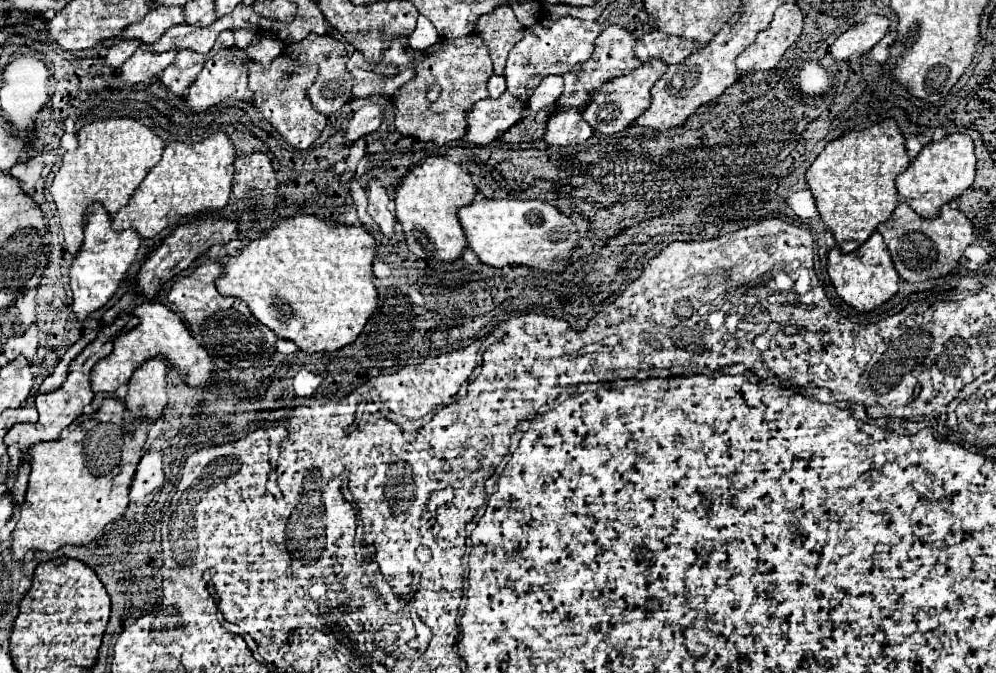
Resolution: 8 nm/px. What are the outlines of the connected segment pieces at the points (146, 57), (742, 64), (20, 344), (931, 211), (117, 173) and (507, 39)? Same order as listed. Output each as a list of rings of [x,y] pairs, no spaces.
[[[142,43],[136,53],[120,67],[120,75],[122,75],[122,81],[126,85],[136,85],[136,83],[144,83],[148,81],[150,77],[162,73],[172,61],[174,61],[174,55],[176,55],[176,49],[174,51],[164,51],[164,53],[156,53],[156,51],[146,51],[146,43]]]
[[[794,1],[784,3],[774,13],[772,23],[758,33],[756,41],[736,59],[736,65],[742,73],[766,71],[776,67],[784,51],[800,37],[802,33],[802,11]]]
[[[32,323],[24,329],[24,333],[14,333],[4,343],[4,355],[8,361],[16,359],[18,355],[24,355],[28,361],[34,359],[38,349],[38,327]]]
[[[964,133],[948,135],[942,141],[926,145],[918,157],[910,163],[910,167],[896,177],[896,189],[898,195],[922,217],[934,217],[938,215],[940,207],[958,195],[966,191],[974,183],[974,171],[976,171],[976,155],[974,155],[974,143]]]
[[[96,119],[80,129],[78,147],[62,157],[60,171],[50,185],[50,195],[60,213],[60,227],[66,237],[66,249],[72,255],[76,255],[84,239],[82,223],[86,207],[94,201],[100,201],[104,209],[114,215],[128,203],[130,195],[134,193],[134,187],[138,187],[146,173],[158,163],[162,151],[164,141],[140,119]]]
[[[504,5],[502,9],[496,9],[492,17],[478,19],[474,27],[474,35],[478,35],[488,47],[496,75],[504,75],[506,55],[510,53],[514,43],[522,39],[522,31],[524,31],[522,23],[518,23],[518,19],[514,19],[512,9]]]

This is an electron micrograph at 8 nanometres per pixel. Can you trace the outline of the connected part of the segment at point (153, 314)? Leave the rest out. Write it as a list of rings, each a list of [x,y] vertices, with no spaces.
[[[144,301],[142,305],[138,305],[132,313],[136,319],[140,319],[140,323],[132,329],[126,329],[118,335],[118,339],[114,339],[114,351],[106,357],[100,359],[94,365],[94,371],[90,373],[90,381],[92,381],[92,391],[116,391],[122,383],[128,383],[132,373],[136,371],[136,367],[140,367],[146,359],[162,355],[172,367],[180,369],[182,379],[192,385],[192,387],[206,387],[210,385],[210,373],[216,369],[216,365],[212,363],[210,355],[204,351],[204,347],[198,345],[198,341],[190,335],[190,331],[184,327],[184,323],[180,321],[180,317],[170,311],[168,307],[164,307],[158,301]]]

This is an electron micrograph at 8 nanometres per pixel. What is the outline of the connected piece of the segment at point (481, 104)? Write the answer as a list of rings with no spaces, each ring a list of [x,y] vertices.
[[[504,91],[498,99],[484,99],[474,103],[472,111],[468,113],[468,131],[464,141],[472,145],[488,145],[496,141],[508,127],[520,121],[524,111],[524,103],[520,99],[510,97]]]

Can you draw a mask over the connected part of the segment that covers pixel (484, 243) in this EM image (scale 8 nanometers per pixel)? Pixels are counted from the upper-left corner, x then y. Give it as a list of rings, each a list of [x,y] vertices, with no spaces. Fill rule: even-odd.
[[[482,199],[460,207],[458,219],[468,247],[490,267],[528,265],[540,271],[564,271],[574,247],[574,243],[564,243],[564,225],[568,225],[568,217],[542,201]]]

